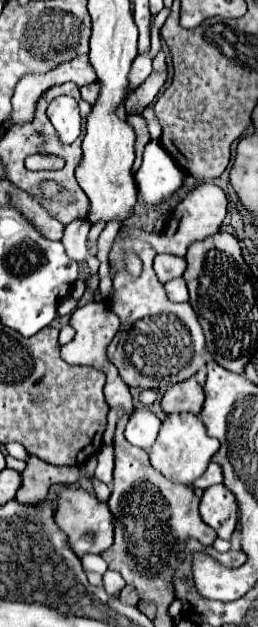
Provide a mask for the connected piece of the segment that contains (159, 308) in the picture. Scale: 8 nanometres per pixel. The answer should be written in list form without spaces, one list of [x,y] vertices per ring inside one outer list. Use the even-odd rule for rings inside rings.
[[[123,238],[115,240],[115,246],[109,254],[109,260],[117,270],[117,276],[113,278],[111,310],[119,316],[121,328],[115,334],[113,342],[109,344],[107,356],[119,368],[121,378],[131,388],[165,390],[171,384],[195,376],[195,372],[205,364],[203,360],[205,336],[191,304],[169,302],[163,284],[157,280],[153,272],[151,266],[153,258],[155,258],[155,250],[145,242],[123,240]],[[127,248],[131,248],[143,262],[143,270],[139,278],[131,278],[125,270]]]

